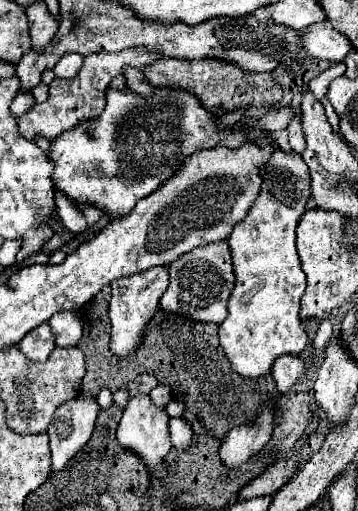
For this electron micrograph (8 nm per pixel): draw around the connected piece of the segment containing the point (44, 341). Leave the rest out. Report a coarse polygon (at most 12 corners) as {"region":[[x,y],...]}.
{"region":[[49,323],[35,327],[19,349],[31,361],[45,361],[55,349]]}

